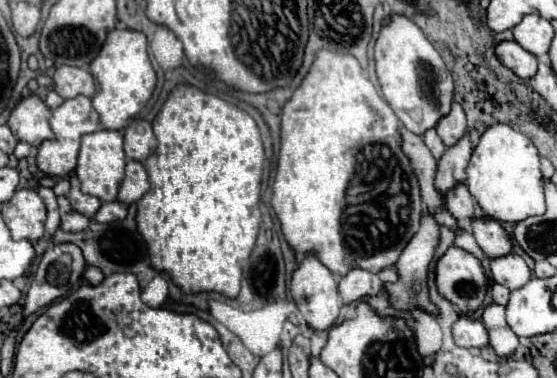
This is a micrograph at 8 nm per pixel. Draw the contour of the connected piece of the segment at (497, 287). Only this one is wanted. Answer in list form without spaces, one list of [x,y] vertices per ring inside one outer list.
[[[492,284],[490,296],[492,296],[492,300],[494,300],[496,304],[506,306],[506,302],[508,302],[508,298],[510,298],[510,290],[508,290],[506,286],[502,286],[502,284]]]

